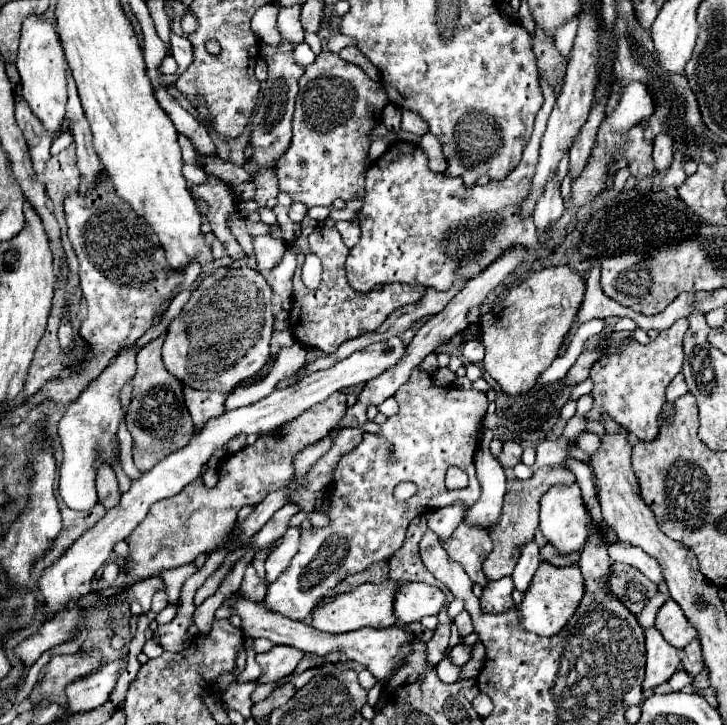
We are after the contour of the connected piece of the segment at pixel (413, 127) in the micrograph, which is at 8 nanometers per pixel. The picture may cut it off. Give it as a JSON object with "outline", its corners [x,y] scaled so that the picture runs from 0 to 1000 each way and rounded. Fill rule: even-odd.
{"outline":[[[567,153],[553,156],[553,178],[564,181],[564,183],[572,183],[572,186],[583,186],[589,181],[586,170],[575,161],[575,156],[567,156]]]}

